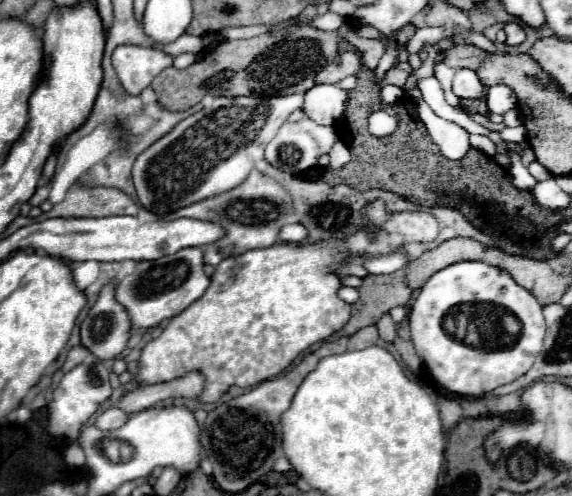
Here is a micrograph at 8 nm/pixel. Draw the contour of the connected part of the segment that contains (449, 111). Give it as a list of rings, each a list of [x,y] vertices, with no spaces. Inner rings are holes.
[[[434,77],[422,79],[422,81],[418,83],[418,89],[422,91],[422,97],[424,97],[424,101],[428,103],[428,107],[430,107],[438,117],[442,117],[442,119],[446,119],[446,121],[452,121],[452,123],[464,127],[464,129],[470,131],[470,133],[480,133],[480,131],[484,129],[484,127],[478,125],[476,121],[472,121],[466,113],[458,113],[452,105],[448,105],[448,101],[446,101],[446,97],[444,97],[444,91],[442,91],[440,83],[438,83]]]

